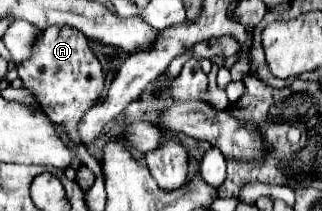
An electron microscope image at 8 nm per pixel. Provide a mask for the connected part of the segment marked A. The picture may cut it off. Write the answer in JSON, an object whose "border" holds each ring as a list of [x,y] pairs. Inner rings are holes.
{"border":[[[50,26],[48,30],[40,32],[32,44],[32,56],[18,64],[18,74],[24,82],[24,88],[36,94],[46,116],[54,124],[68,128],[68,134],[72,138],[78,138],[78,120],[102,98],[106,86],[104,68],[96,54],[88,48],[88,38],[70,26]]]}

